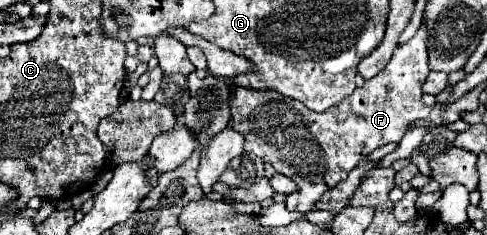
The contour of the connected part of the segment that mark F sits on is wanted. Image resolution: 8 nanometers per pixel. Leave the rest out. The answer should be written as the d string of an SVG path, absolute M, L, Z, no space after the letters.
M423 20L417 34L407 44L395 48L389 64L377 76L321 114L311 112L297 100L283 98L273 90L233 90L229 100L229 126L243 134L245 152L257 154L263 162L271 164L279 174L289 176L297 184L297 192L289 194L285 202L289 210L303 214L313 210L315 202L335 184L345 180L371 150L389 142L401 142L413 120L429 116L431 108L421 102L421 88L431 72L427 60L427 36L427 22Z

